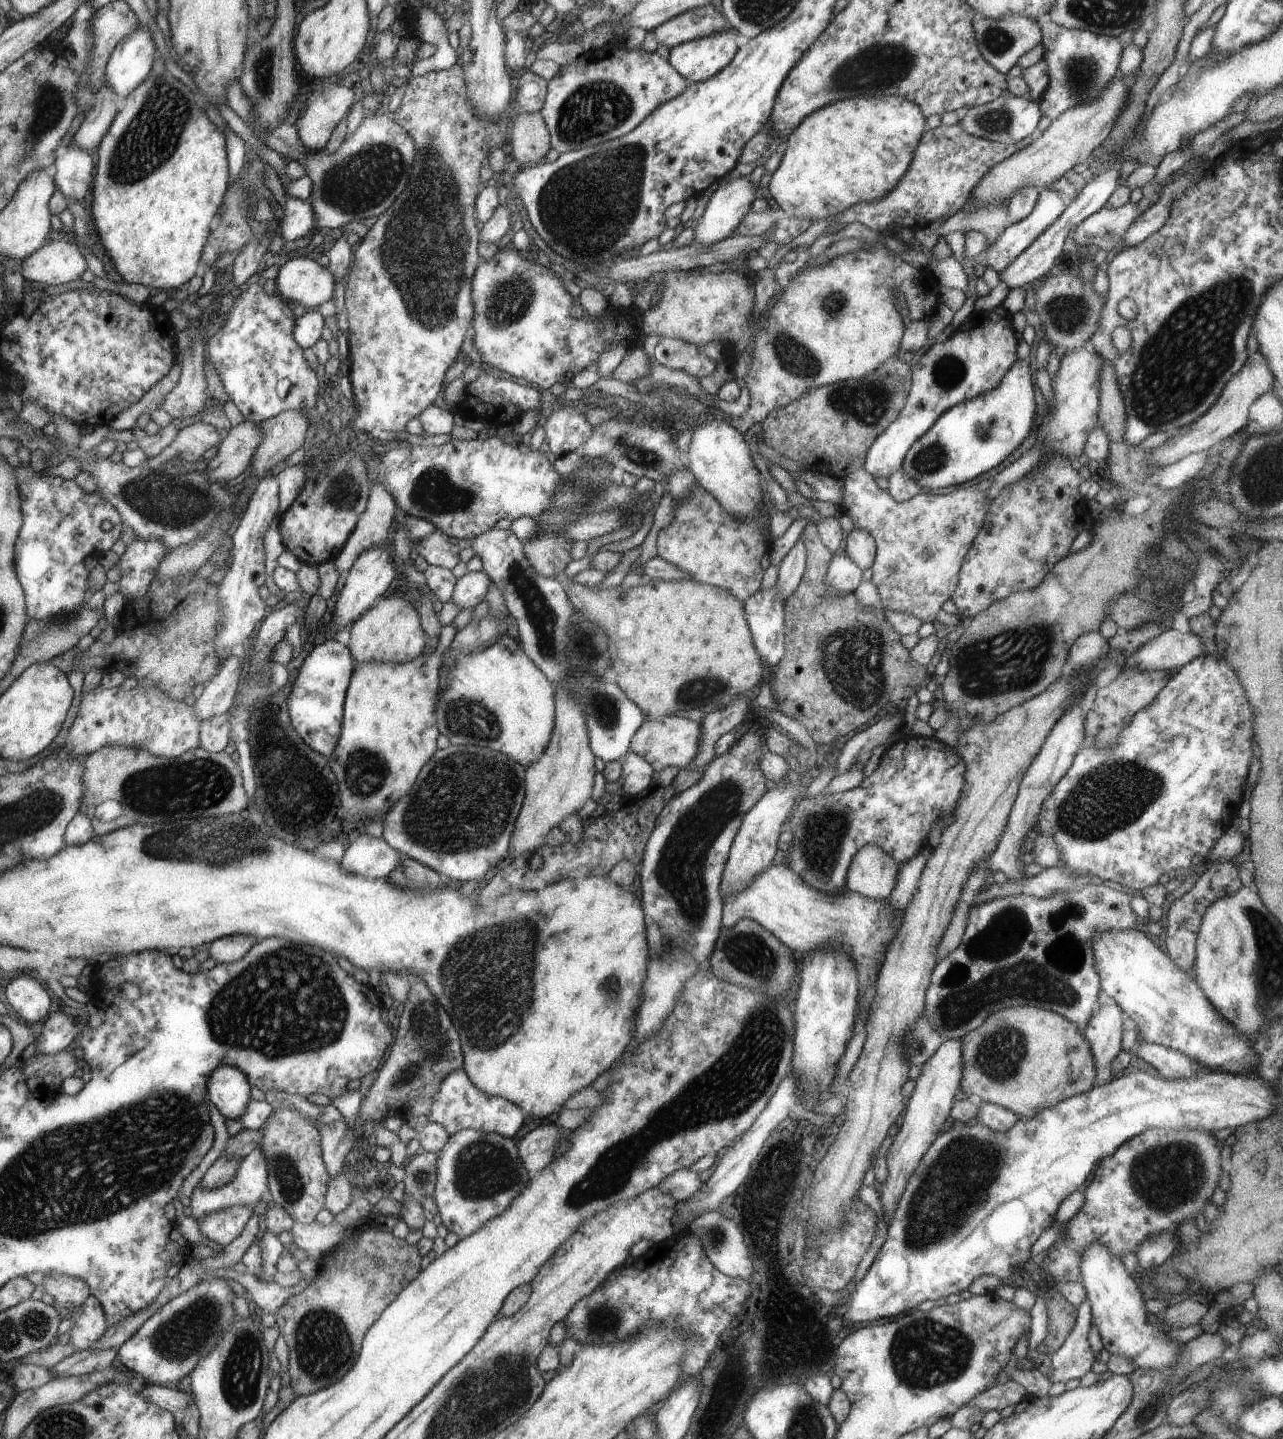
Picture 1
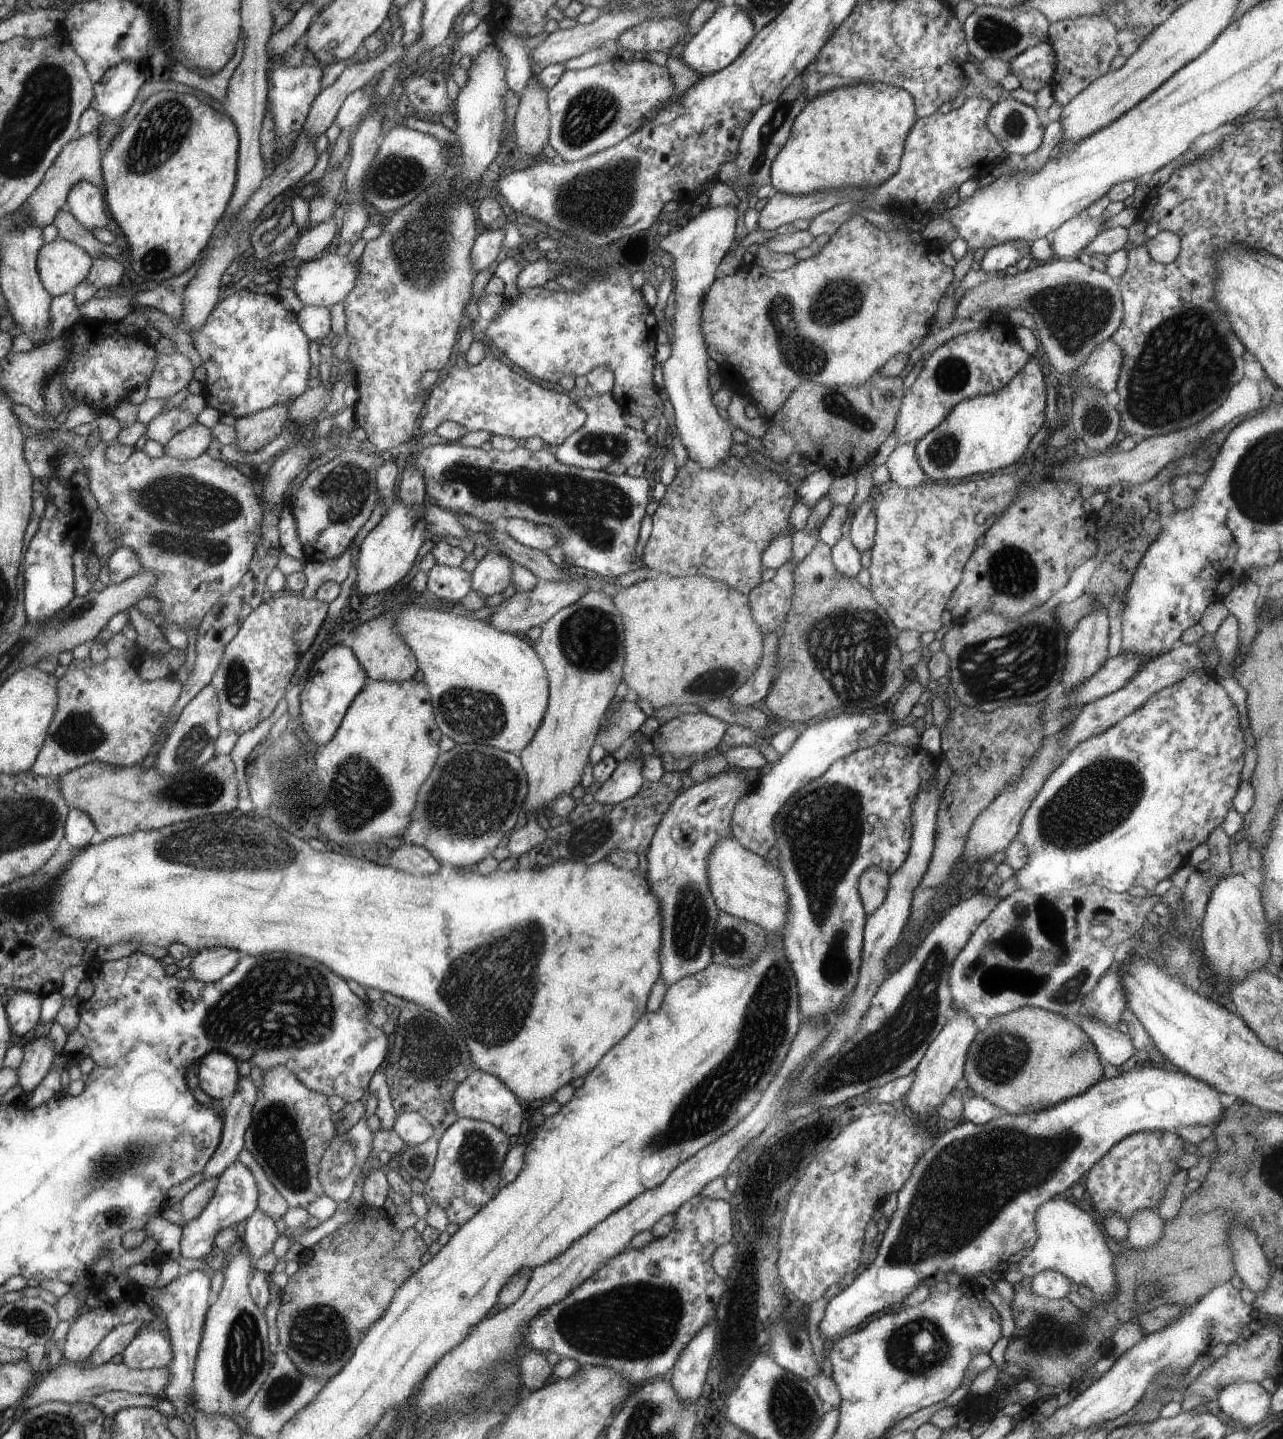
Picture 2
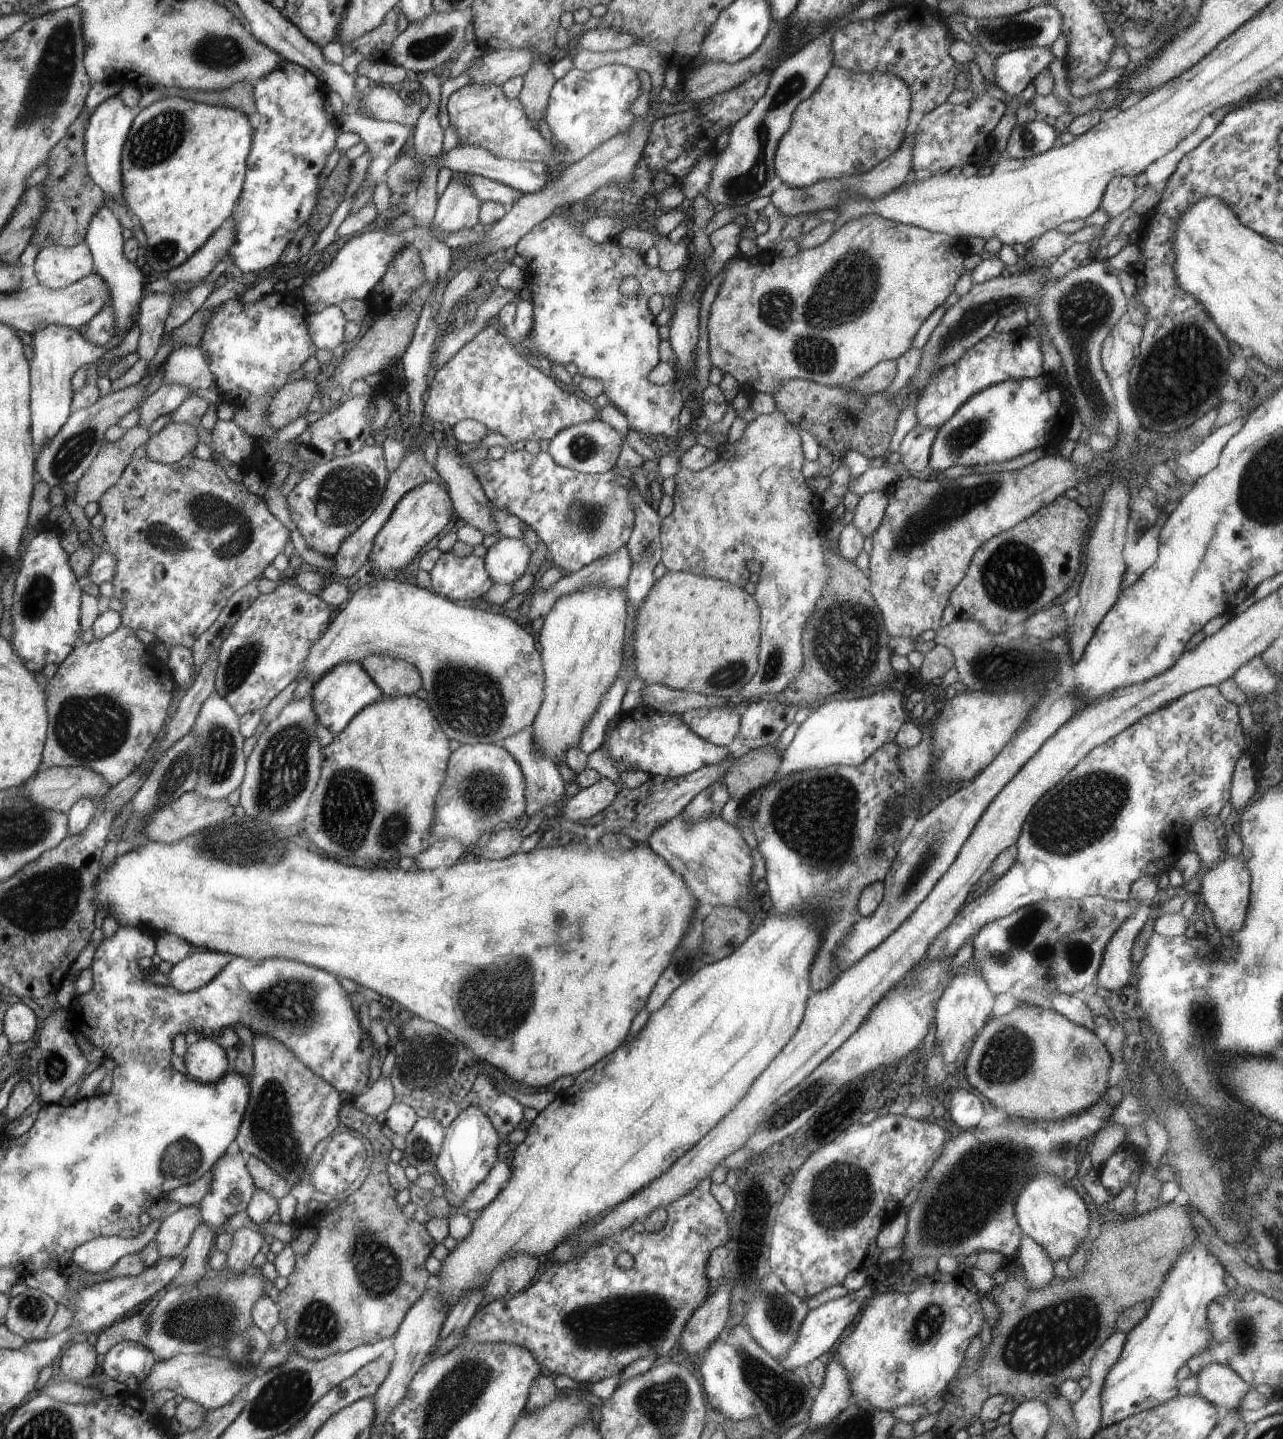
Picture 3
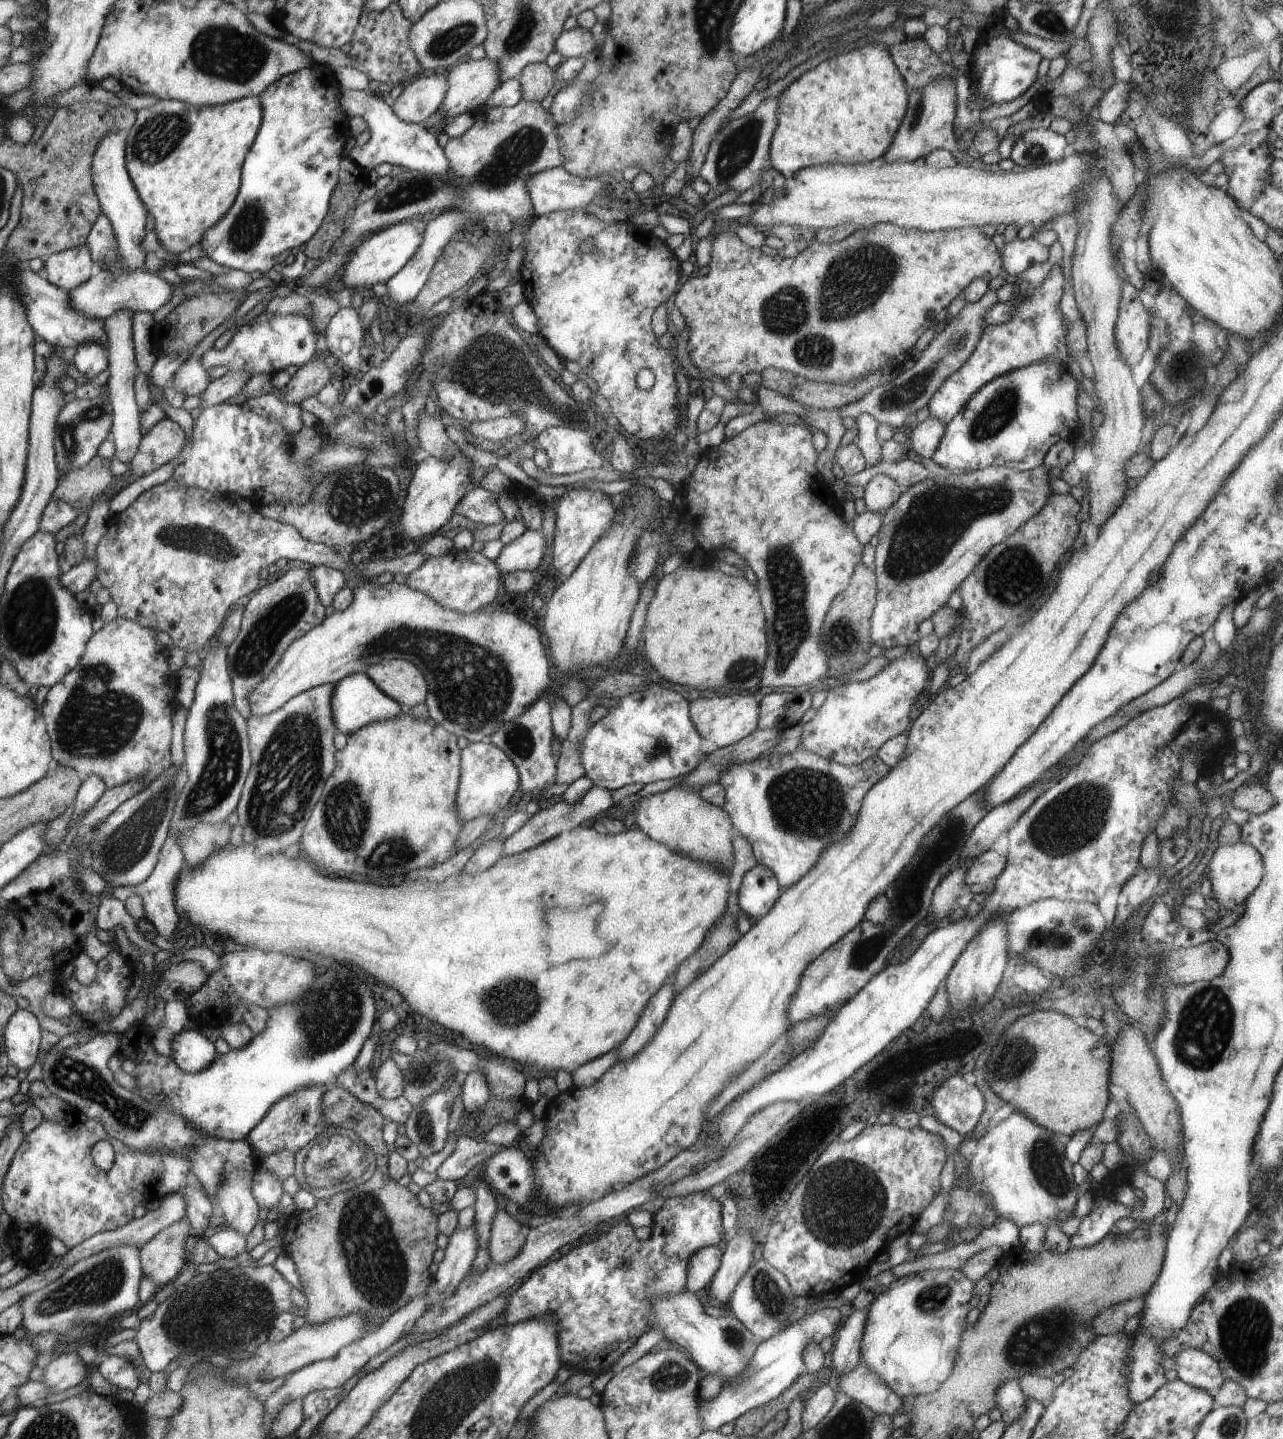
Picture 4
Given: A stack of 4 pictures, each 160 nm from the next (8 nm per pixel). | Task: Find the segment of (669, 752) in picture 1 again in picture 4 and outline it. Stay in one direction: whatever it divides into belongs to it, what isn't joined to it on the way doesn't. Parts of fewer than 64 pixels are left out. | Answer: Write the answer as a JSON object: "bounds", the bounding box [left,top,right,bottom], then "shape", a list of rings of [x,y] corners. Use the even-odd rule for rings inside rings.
{"bounds":[688,693,761,748],"shape":[[[733,693],[728,696],[715,698],[700,698],[688,704],[689,714],[701,738],[713,748],[724,748],[734,745],[749,737],[758,729],[761,717],[761,702],[757,695],[747,693]]]}

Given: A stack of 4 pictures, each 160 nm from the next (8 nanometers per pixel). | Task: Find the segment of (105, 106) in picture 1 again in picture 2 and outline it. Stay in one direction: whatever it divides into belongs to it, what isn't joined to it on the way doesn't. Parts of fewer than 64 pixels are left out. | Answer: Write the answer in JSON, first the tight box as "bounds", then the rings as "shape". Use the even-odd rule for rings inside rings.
{"bounds":[18,129,104,226],"shape":[[[98,129],[92,130],[86,136],[79,136],[62,150],[61,155],[50,166],[49,171],[45,174],[45,179],[30,194],[28,201],[18,210],[20,214],[24,214],[26,218],[34,220],[38,226],[49,226],[54,222],[54,216],[67,205],[67,197],[70,190],[80,182],[88,182],[94,184],[99,189],[104,188],[104,180],[102,179],[101,157],[103,156],[102,146],[100,146],[100,138],[98,138]]]}

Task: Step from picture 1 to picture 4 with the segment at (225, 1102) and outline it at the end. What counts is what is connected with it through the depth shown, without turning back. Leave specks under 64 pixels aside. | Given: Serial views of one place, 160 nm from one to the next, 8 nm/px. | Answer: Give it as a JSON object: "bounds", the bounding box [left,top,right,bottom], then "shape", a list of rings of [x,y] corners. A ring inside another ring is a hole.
{"bounds":[170,1026,216,1074],"shape":[[[196,1026],[190,1029],[187,1027],[180,1034],[176,1034],[170,1046],[173,1062],[176,1062],[181,1070],[191,1074],[205,1070],[216,1058],[214,1044],[206,1036],[196,1032]]]}

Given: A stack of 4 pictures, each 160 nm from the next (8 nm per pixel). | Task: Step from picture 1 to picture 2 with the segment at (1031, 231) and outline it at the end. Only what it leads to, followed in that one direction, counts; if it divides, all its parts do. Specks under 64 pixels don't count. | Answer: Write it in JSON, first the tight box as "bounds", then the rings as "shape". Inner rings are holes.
{"bounds":[980,240,1030,274],"shape":[[[1012,240],[1006,244],[998,244],[990,248],[980,262],[980,270],[988,274],[1002,273],[1010,266],[1017,264],[1018,260],[1028,252],[1030,244]]]}

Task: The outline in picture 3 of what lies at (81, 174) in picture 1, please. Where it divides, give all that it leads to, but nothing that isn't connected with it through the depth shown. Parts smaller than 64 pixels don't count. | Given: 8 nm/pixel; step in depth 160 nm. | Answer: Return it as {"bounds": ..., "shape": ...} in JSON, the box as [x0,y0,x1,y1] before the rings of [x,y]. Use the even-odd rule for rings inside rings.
{"bounds":[85,206,144,337],"shape":[[[104,206],[100,208],[98,214],[94,214],[93,221],[90,222],[90,228],[86,234],[85,243],[89,250],[93,252],[94,264],[96,264],[96,274],[103,278],[108,288],[110,288],[110,299],[114,316],[116,316],[116,330],[114,336],[121,335],[124,337],[128,334],[137,321],[135,316],[138,312],[138,306],[143,298],[142,291],[144,288],[143,276],[141,272],[141,262],[130,261],[124,256],[123,227],[120,220],[114,215],[114,212]]]}

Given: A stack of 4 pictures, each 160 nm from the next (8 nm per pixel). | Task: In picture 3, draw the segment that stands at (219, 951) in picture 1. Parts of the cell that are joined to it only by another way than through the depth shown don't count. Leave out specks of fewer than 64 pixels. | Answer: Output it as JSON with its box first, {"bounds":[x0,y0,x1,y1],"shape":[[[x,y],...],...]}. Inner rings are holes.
{"bounds":[168,949,233,993],"shape":[[[212,949],[194,952],[172,966],[168,986],[182,993],[199,990],[210,983],[232,958],[233,955],[222,956],[220,952]]]}

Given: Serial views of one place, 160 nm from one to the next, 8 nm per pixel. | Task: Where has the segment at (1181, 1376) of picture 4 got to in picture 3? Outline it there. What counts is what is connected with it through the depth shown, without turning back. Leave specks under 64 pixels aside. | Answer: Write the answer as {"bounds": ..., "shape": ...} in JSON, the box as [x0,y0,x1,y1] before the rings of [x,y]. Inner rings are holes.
{"bounds":[1196,1363,1251,1410],"shape":[[[1217,1363],[1202,1365],[1196,1377],[1198,1395],[1226,1410],[1237,1410],[1251,1388],[1236,1372]]]}

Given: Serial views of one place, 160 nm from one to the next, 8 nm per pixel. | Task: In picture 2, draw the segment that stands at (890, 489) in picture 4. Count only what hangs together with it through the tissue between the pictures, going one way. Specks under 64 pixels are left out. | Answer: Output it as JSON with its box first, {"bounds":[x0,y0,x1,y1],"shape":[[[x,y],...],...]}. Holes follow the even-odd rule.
{"bounds":[848,498,877,553],"shape":[[[868,498],[853,516],[850,516],[848,522],[851,524],[848,536],[852,540],[852,545],[856,546],[860,553],[871,550],[875,544],[877,524],[872,498]]]}

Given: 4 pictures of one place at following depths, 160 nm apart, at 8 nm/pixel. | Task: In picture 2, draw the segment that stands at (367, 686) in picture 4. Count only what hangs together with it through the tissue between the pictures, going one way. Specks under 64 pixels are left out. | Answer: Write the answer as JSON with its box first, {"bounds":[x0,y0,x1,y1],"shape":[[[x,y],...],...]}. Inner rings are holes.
{"bounds":[299,643,369,746],"shape":[[[343,643],[332,646],[320,660],[316,660],[308,669],[308,680],[300,694],[299,722],[308,732],[308,738],[314,740],[317,746],[328,744],[340,729],[349,706],[362,690],[366,690],[368,682],[369,676],[358,663],[357,656]]]}

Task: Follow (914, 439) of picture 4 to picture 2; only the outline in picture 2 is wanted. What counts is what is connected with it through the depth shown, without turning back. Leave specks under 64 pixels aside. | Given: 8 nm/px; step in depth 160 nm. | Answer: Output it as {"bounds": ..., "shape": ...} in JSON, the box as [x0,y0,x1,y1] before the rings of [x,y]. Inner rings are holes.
{"bounds":[885,441,927,488],"shape":[[[918,441],[898,445],[885,464],[890,479],[900,488],[916,488],[927,480],[916,456],[916,446]]]}

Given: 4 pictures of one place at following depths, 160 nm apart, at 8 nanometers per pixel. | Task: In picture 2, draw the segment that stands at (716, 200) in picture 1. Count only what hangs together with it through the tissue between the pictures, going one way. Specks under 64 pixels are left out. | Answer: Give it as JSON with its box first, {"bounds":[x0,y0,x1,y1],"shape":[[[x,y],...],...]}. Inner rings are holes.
{"bounds":[654,204,738,468],"shape":[[[734,204],[716,206],[704,212],[695,211],[691,220],[678,232],[657,238],[654,249],[668,252],[674,258],[673,291],[675,312],[672,319],[673,339],[670,358],[662,363],[664,384],[668,400],[674,410],[677,434],[688,451],[689,460],[698,462],[701,468],[716,468],[724,463],[732,448],[732,426],[718,414],[713,402],[713,392],[708,388],[708,352],[706,338],[702,334],[702,308],[706,292],[717,281],[716,272],[722,259],[735,244],[738,208]]]}

